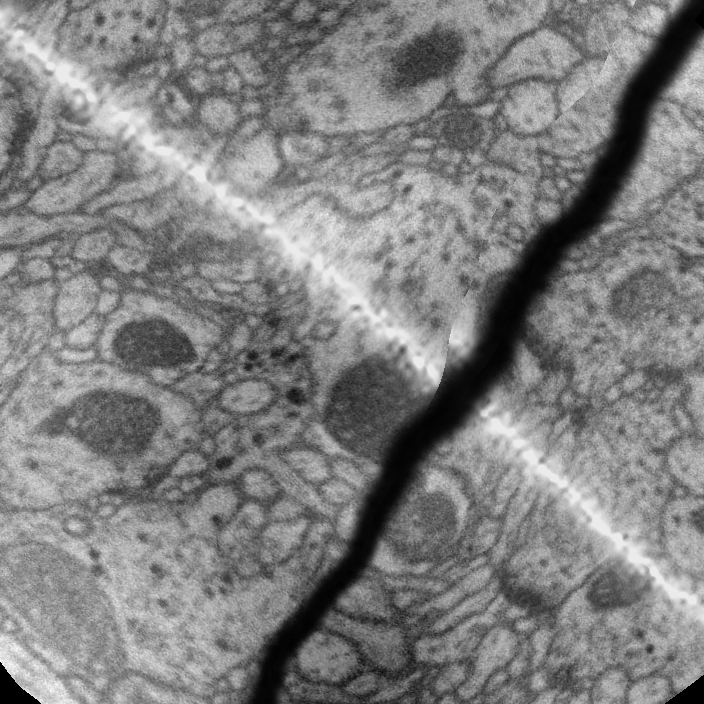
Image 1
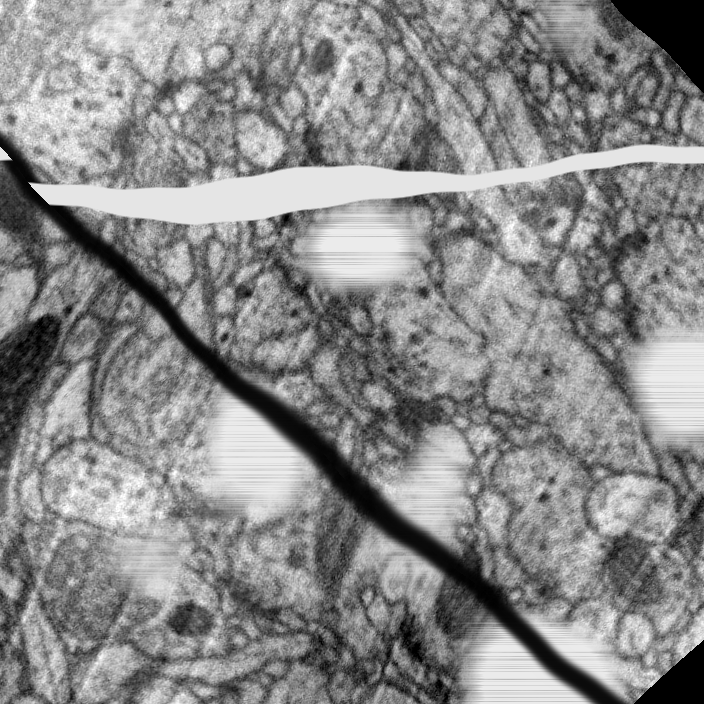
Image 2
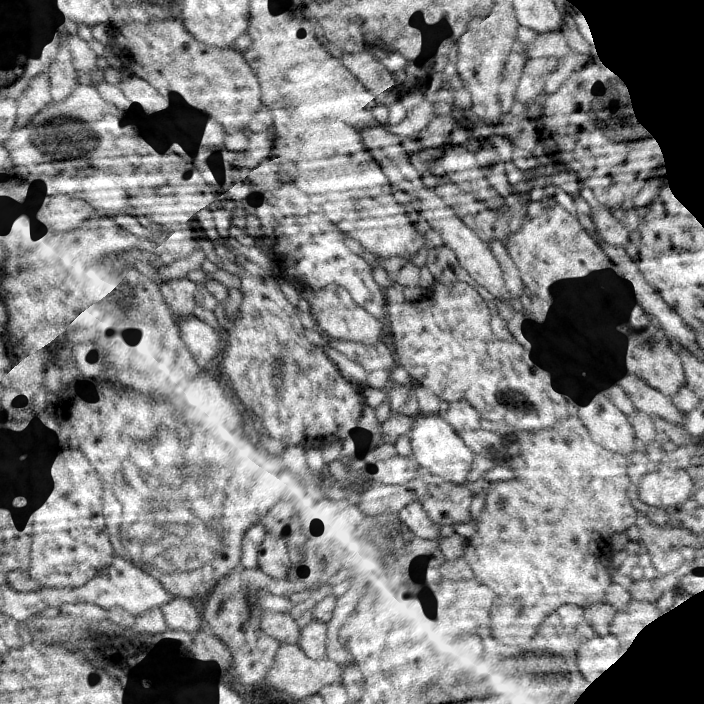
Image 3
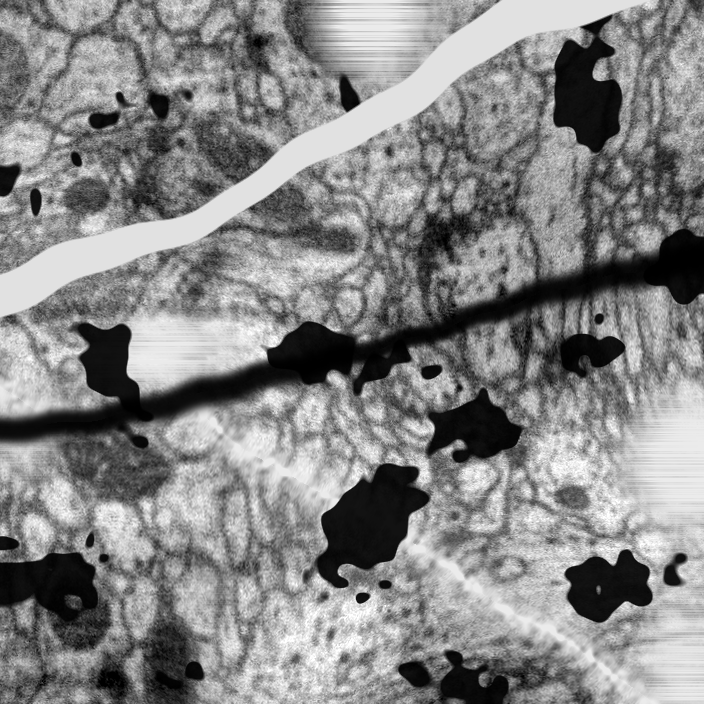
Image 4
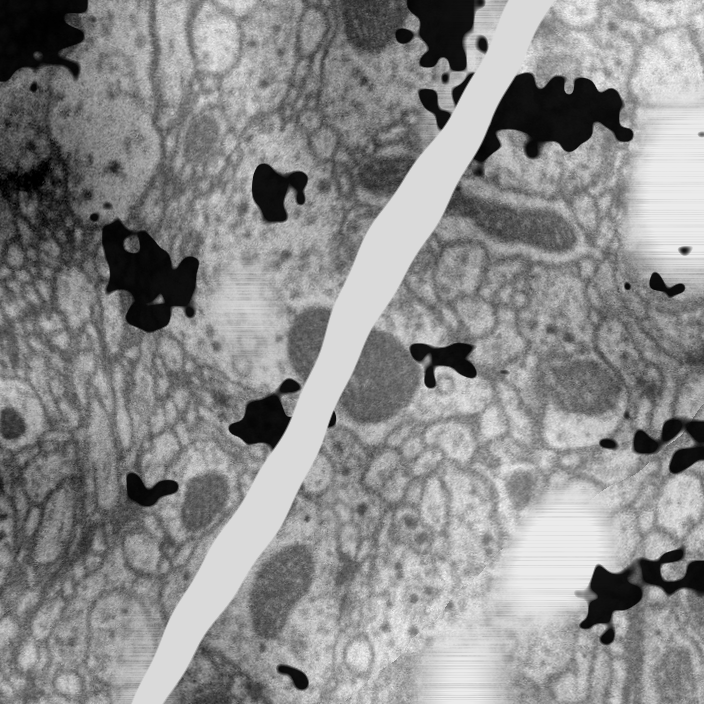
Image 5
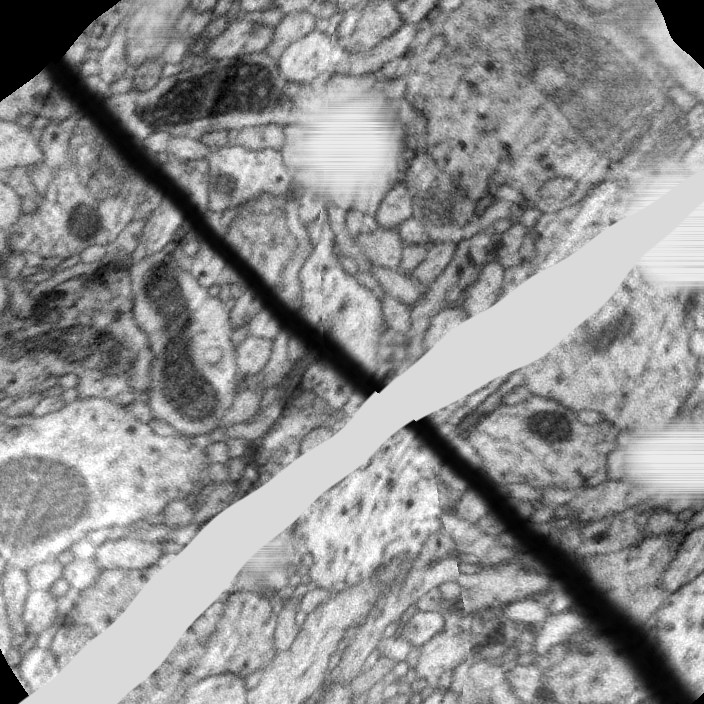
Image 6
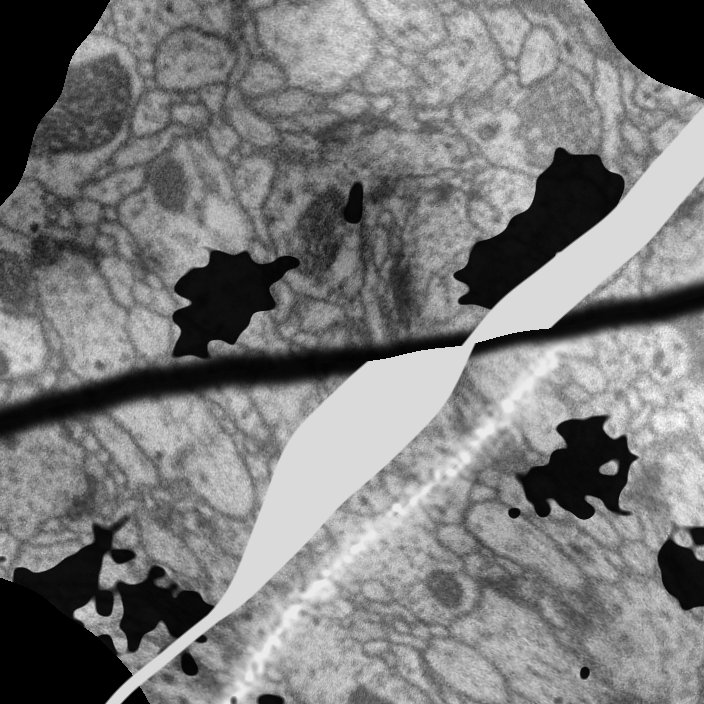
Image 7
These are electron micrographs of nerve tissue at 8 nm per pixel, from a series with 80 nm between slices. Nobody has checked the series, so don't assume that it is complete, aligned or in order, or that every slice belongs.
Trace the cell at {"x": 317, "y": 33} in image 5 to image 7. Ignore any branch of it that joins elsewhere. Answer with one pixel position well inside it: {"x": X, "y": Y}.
{"x": 150, "y": 333}

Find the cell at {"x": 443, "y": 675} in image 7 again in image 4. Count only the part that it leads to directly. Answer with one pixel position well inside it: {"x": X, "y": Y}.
{"x": 652, "y": 542}

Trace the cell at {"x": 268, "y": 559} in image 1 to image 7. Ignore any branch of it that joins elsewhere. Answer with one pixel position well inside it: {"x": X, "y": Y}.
{"x": 547, "y": 422}

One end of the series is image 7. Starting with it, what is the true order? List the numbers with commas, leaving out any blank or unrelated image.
7, 3, 2, 4, 6, 5, 1

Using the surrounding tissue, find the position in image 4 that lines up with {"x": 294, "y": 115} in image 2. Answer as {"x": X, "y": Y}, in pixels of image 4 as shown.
{"x": 519, "y": 483}

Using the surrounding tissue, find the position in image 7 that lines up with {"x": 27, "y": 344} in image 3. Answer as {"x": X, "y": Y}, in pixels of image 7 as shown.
{"x": 422, "y": 139}

